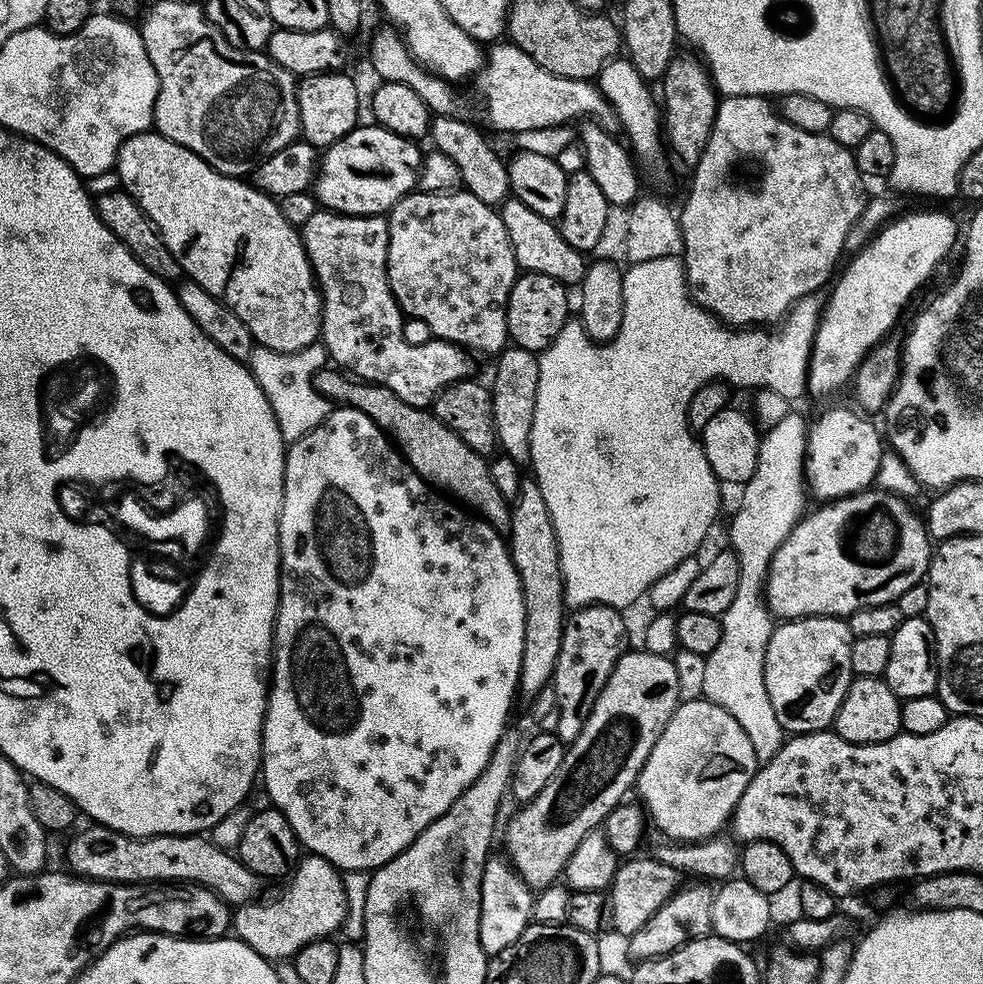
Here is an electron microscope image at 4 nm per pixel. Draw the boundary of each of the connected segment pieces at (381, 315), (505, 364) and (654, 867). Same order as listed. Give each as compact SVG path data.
M317 210L303 224L302 235L312 275L320 285L320 299L324 301L320 340L327 359L337 369L361 381L386 386L386 390L394 390L402 402L419 408L428 408L442 390L477 375L469 349L435 338L428 338L425 344L411 344L404 337L406 317L388 285L388 221L383 215L345 216L342 212Z
M509 346L499 353L497 360L494 382L490 384L497 443L506 456L526 466L531 463L532 457L529 446L537 406L539 357L535 352Z
M651 855L644 856L641 860L628 858L617 867L612 887L606 892L606 912L612 915L612 924L621 932L624 938L633 936L674 893L682 887L682 873L674 866L666 866L658 862Z

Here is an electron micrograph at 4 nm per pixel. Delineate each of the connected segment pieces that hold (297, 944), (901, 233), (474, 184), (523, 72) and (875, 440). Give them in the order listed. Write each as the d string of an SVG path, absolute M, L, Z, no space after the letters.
M308 854L297 863L288 882L269 900L256 898L239 905L232 917L235 939L253 948L269 962L291 960L302 946L331 937L344 927L346 890L341 869L335 868L326 858Z
M908 212L888 221L867 245L855 253L844 273L831 285L832 297L826 300L820 313L820 325L814 338L812 357L808 359L808 392L816 396L832 396L839 388L847 389L856 374L856 367L865 356L889 335L896 319L904 312L908 299L927 282L932 271L944 260L944 255L958 244L956 224L944 212Z
M437 116L429 121L429 139L433 140L433 147L448 158L453 159L458 166L461 185L465 191L474 194L476 198L486 202L487 205L497 207L506 200L511 193L509 186L509 172L507 163L498 156L497 152L490 146L485 136L472 124L458 119L458 116Z
M496 42L487 49L486 63L478 73L480 96L484 99L484 112L488 120L500 132L536 132L539 128L556 128L568 124L575 116L595 120L596 123L612 126L617 123L616 112L595 83L586 80L571 80L550 74L526 50L511 42Z
M828 408L807 425L807 459L803 470L807 487L812 496L817 496L817 501L839 500L841 496L873 487L886 448L882 443L881 429L879 432L868 421L871 419L867 415L856 412L848 408Z

